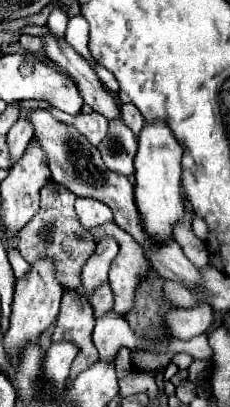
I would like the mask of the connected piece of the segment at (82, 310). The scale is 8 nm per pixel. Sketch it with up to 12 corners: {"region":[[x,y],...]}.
{"region":[[66,290],[52,334],[78,346],[70,380],[98,360],[94,312]]}

